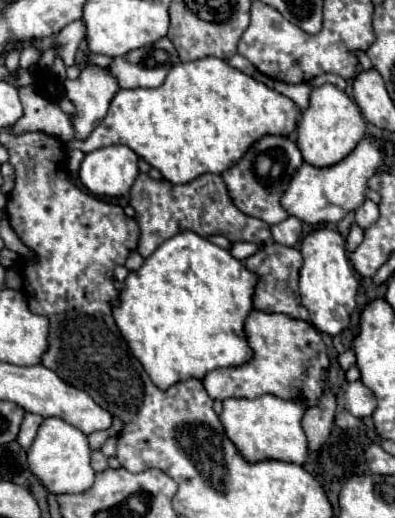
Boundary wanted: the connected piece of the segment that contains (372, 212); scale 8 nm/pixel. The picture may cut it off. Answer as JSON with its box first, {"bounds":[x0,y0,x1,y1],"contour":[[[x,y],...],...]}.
{"bounds":[356,200,378,230],"contour":[[[366,200],[366,202],[356,210],[356,224],[358,224],[362,230],[366,230],[366,228],[370,228],[376,220],[378,220],[378,206],[376,206],[374,202]]]}

